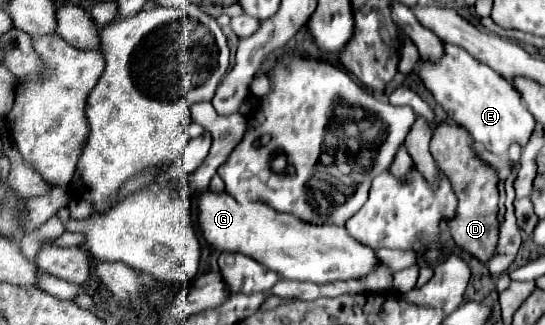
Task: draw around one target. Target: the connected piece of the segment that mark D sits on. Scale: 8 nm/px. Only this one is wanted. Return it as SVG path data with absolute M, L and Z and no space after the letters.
M439 123L437 131L433 133L431 139L431 155L437 161L439 169L451 177L451 183L455 185L455 195L459 197L459 209L455 215L455 221L451 221L451 237L453 241L471 253L475 259L481 263L487 263L497 249L497 239L499 239L499 177L497 171L487 167L473 151L471 147L471 137L465 129L449 123Z

